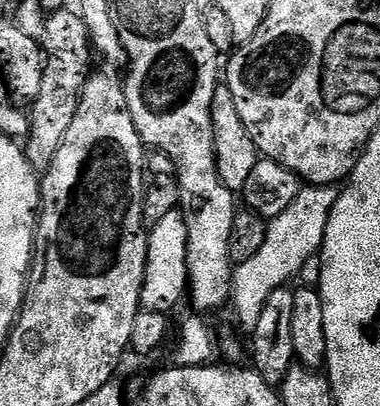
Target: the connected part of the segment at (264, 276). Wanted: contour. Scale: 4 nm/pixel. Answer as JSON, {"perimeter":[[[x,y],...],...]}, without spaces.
{"perimeter":[[[305,186],[295,201],[280,213],[279,217],[269,220],[264,244],[255,256],[235,266],[231,274],[232,308],[242,328],[252,333],[264,309],[264,301],[276,289],[287,286],[304,265],[321,250],[331,209],[334,208],[339,192],[334,187]]]}

